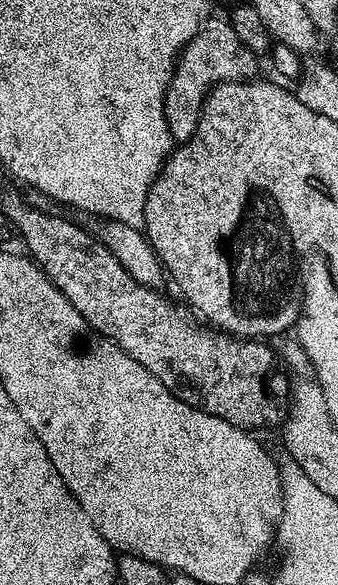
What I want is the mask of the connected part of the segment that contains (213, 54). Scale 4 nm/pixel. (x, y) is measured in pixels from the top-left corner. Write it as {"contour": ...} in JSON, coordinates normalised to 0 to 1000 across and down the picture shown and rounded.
{"contour":[[[672,31],[604,34],[589,56],[553,74],[521,104],[521,118],[509,123],[503,145],[485,168],[485,198],[512,239],[524,246],[547,244],[586,221],[592,195],[615,157],[645,142],[704,142],[734,138],[760,126],[763,97],[716,70],[704,70],[704,56],[692,56],[683,38]]]}

